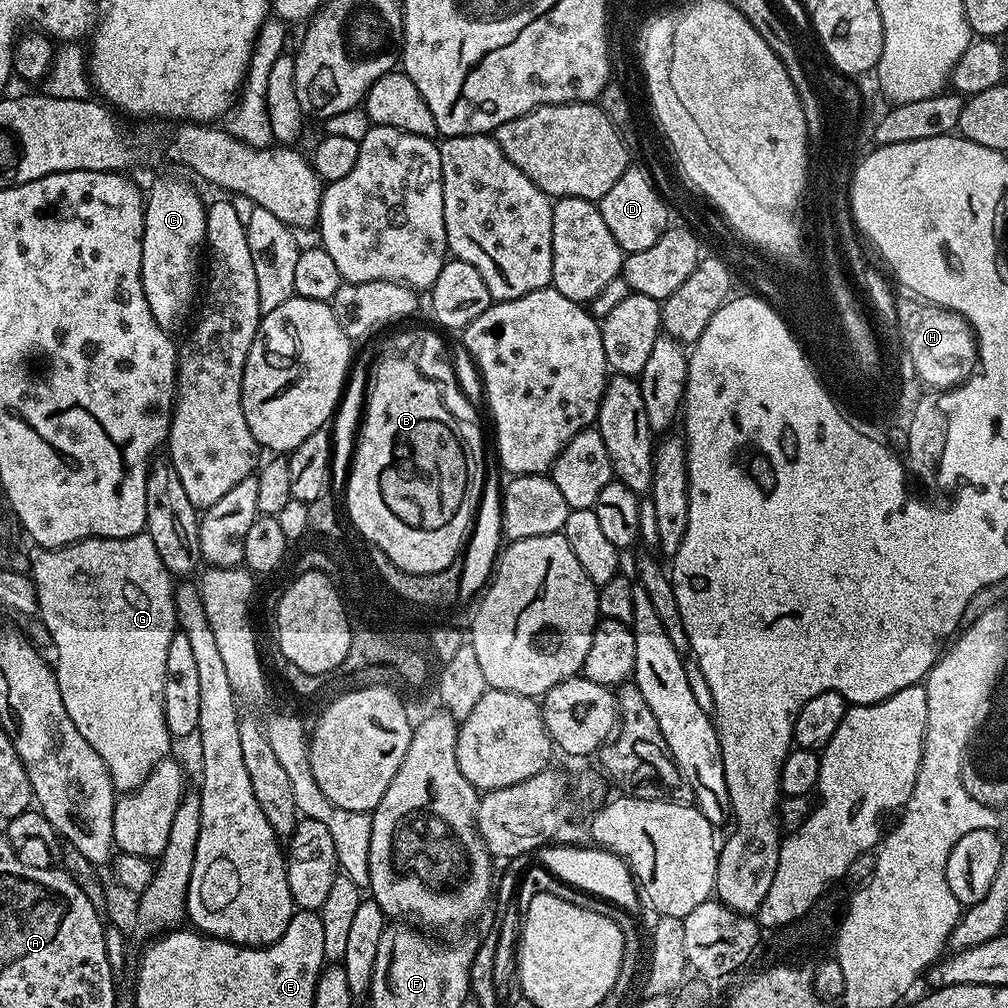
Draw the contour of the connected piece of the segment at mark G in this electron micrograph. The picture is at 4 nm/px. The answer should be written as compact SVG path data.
M147 534L130 538L93 538L80 540L77 544L67 544L64 548L37 547L31 553L30 575L38 592L39 619L44 619L44 628L56 647L54 671L58 690L62 694L62 706L66 706L66 714L70 714L70 722L78 726L78 734L86 742L90 742L91 751L100 757L101 764L108 767L112 776L112 784L117 793L123 794L137 788L150 774L150 770L160 760L169 755L168 747L174 744L174 737L168 732L166 714L164 713L164 675L166 674L166 650L170 647L170 638L177 631L176 607L172 601L174 591L173 577L162 566L162 558L158 558L158 550L154 550L154 542Z

